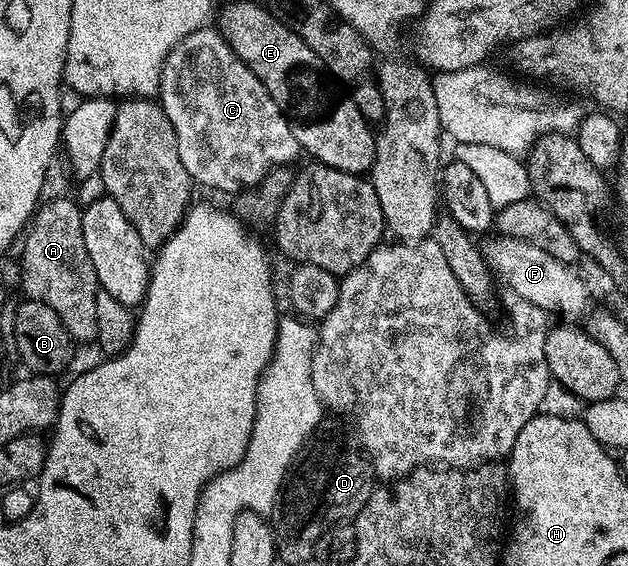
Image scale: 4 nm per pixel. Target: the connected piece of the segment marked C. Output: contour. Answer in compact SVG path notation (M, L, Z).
M203 28L192 35L186 36L166 56L164 67L161 70L158 104L164 109L164 115L167 116L174 128L174 136L178 140L178 160L182 160L182 164L189 176L192 177L193 183L197 187L209 186L212 190L225 190L228 196L235 196L242 190L249 190L250 187L256 186L266 176L266 172L270 172L275 166L286 166L295 163L296 154L299 155L302 149L298 140L295 139L293 123L290 121L288 114L271 98L270 92L263 87L262 80L231 50L230 44L224 39L219 29L210 29Z

